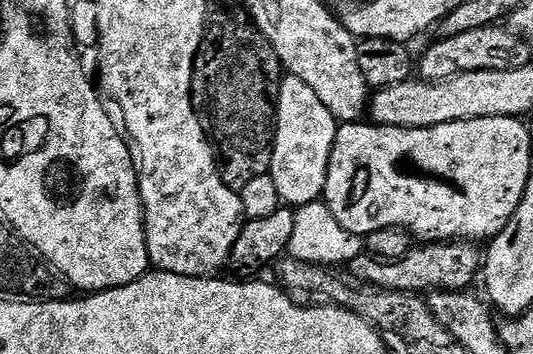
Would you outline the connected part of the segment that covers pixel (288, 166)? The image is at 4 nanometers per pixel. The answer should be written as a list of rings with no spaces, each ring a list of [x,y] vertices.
[[[286,74],[275,95],[276,120],[273,137],[273,165],[271,174],[275,189],[279,189],[282,204],[296,209],[316,203],[325,194],[327,169],[331,161],[331,149],[335,145],[338,120],[315,97],[311,85],[303,85],[294,75]]]

